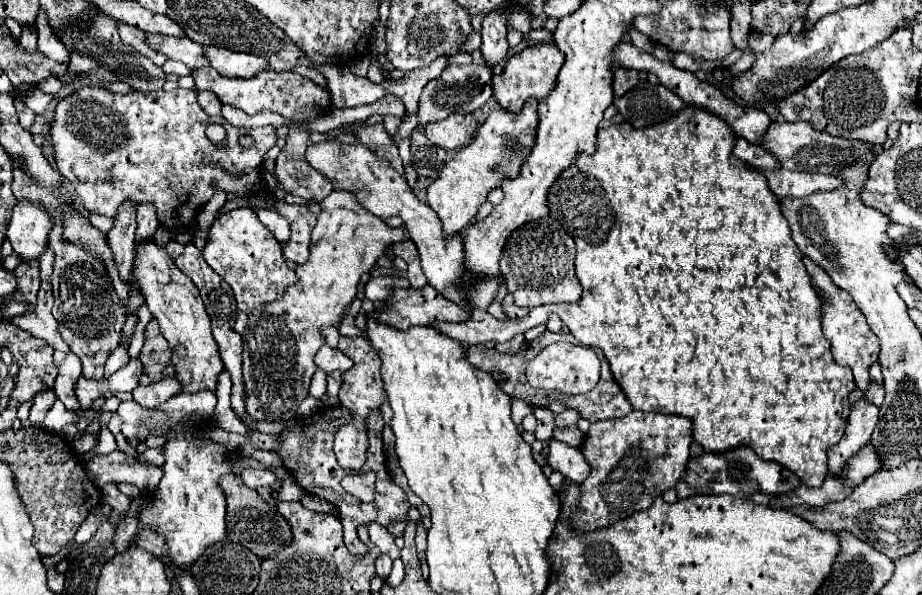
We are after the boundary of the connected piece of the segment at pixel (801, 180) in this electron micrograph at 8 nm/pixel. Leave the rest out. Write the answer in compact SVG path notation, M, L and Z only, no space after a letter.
M759 170L767 178L769 190L781 198L801 198L809 196L817 190L833 190L841 184L839 178L829 174L805 174L805 172L791 172L791 170Z

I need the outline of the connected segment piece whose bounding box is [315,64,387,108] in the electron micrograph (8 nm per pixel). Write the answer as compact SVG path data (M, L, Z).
M315 66L327 78L327 90L331 92L331 102L335 108L355 108L363 104L373 104L387 96L385 84L373 84L367 78L359 78L341 66Z

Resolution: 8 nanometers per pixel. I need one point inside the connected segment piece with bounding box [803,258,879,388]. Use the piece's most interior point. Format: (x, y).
(854, 345)

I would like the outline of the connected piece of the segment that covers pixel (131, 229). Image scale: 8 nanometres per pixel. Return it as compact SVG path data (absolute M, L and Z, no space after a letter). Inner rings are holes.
M121 206L121 214L115 218L113 230L107 234L107 244L113 252L113 260L123 282L129 282L135 258L135 208Z

